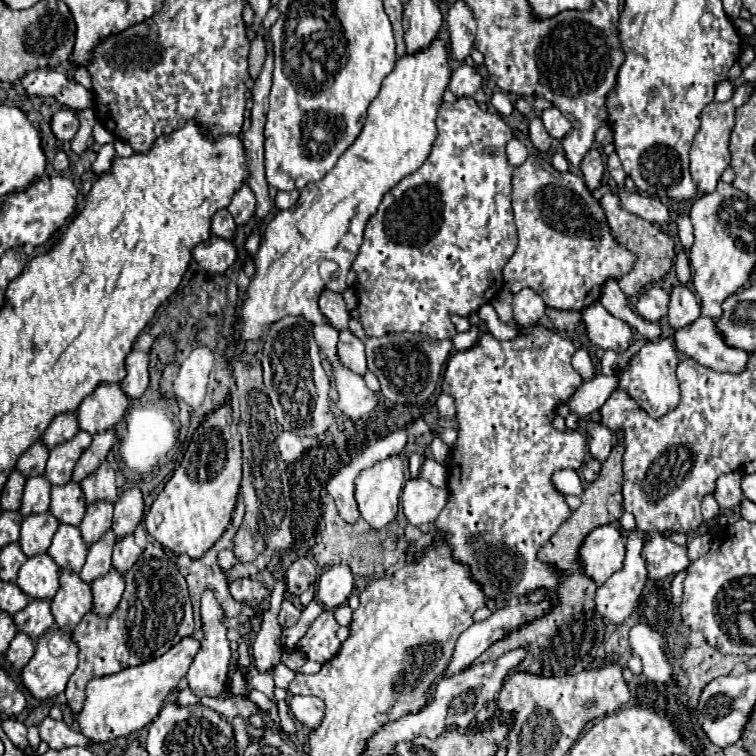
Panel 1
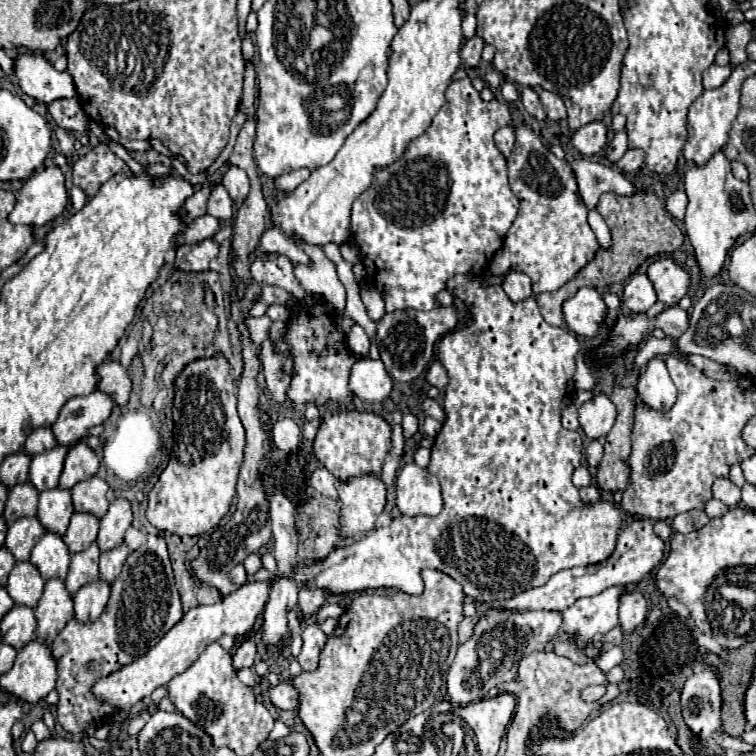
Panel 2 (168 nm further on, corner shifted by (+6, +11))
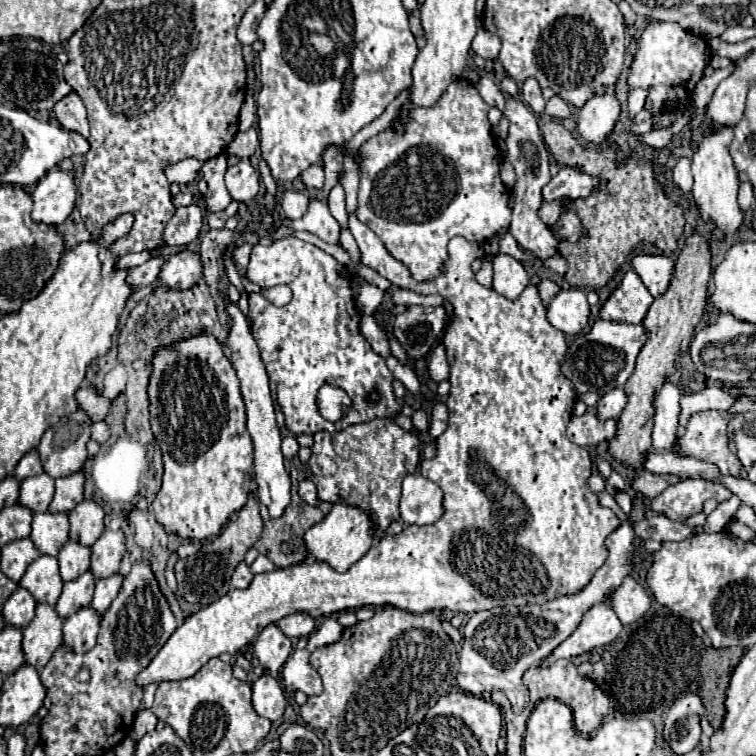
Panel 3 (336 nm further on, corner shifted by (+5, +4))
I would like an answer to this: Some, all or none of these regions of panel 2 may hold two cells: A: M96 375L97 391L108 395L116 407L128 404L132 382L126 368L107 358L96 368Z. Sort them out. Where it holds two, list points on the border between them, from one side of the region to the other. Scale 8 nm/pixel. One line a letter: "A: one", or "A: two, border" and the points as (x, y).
A: one

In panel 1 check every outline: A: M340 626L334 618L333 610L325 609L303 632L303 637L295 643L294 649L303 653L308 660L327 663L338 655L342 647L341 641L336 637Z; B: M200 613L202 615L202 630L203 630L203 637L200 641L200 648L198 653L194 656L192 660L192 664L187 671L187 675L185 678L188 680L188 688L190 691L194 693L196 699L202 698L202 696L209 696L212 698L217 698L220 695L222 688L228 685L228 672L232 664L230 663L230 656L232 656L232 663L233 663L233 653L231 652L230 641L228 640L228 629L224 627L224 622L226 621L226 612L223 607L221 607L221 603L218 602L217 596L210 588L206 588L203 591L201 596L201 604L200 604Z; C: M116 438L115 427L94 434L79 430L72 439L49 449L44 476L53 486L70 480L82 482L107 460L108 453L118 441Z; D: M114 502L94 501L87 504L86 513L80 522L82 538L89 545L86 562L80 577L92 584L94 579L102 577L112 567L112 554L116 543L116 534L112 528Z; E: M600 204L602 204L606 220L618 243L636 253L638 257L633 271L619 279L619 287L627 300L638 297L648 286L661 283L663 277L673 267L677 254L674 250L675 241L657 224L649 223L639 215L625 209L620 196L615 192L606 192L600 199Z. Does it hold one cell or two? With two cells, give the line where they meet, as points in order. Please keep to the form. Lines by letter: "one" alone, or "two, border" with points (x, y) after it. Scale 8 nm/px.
A: one
B: one
C: two, border (92, 434), (89, 444), (73, 466), (72, 479)
D: two, border (111, 528), (109, 527), (89, 545)
E: one

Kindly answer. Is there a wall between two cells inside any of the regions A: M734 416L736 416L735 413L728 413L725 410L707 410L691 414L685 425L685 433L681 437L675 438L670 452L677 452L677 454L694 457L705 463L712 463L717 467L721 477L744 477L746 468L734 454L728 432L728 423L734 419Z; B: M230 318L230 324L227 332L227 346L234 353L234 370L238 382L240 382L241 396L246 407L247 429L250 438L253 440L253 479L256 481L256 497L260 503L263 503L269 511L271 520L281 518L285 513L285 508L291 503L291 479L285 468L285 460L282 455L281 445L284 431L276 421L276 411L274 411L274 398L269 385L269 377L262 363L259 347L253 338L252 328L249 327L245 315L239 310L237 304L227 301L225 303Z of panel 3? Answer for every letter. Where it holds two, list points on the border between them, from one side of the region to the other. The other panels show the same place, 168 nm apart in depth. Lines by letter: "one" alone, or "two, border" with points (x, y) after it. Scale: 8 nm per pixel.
A: one
B: one

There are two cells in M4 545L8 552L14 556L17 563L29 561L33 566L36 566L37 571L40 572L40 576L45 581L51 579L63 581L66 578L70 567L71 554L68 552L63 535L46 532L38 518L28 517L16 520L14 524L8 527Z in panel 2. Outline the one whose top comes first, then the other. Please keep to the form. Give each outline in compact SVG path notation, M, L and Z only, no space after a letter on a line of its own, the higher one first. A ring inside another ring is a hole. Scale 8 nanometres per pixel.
M20 518L8 527L5 548L14 556L17 563L29 561L32 549L45 532L46 529L40 524L38 518Z
M45 532L38 540L29 558L29 562L36 566L40 576L45 581L66 578L70 567L71 554L68 552L63 535Z

